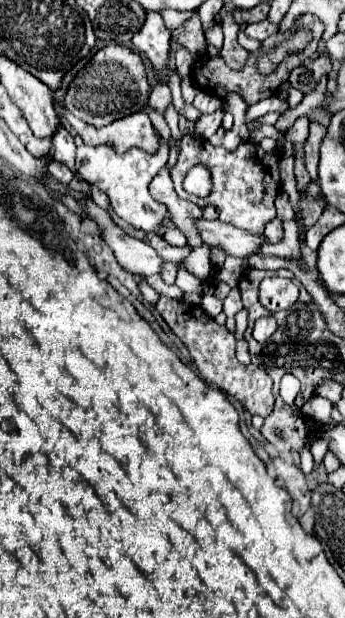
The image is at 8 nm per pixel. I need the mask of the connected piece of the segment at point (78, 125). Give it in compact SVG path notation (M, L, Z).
M54 101L54 108L58 116L62 116L70 121L75 132L83 138L87 146L97 146L97 144L113 144L117 152L125 152L127 148L141 148L145 152L157 152L159 148L159 134L155 126L149 120L149 114L145 110L125 116L121 120L115 120L109 126L95 128L85 122L75 118L69 111Z

